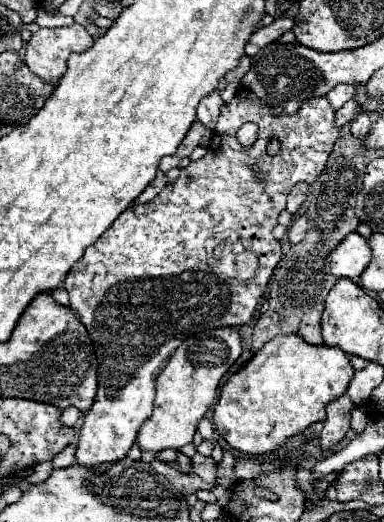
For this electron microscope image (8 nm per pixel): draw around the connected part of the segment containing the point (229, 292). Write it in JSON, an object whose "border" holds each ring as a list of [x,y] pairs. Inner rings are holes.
{"border":[[[240,88],[236,92],[236,96],[222,106],[222,114],[218,118],[218,124],[216,124],[216,130],[214,130],[214,136],[210,140],[210,146],[206,148],[206,154],[196,160],[196,162],[190,162],[186,168],[180,170],[180,176],[176,182],[170,182],[154,200],[146,202],[146,204],[138,204],[138,206],[132,206],[132,208],[126,208],[116,220],[114,224],[94,242],[86,248],[84,256],[70,268],[66,280],[64,280],[64,290],[68,292],[70,296],[70,310],[74,314],[78,314],[80,322],[86,326],[92,342],[94,342],[94,350],[96,350],[96,358],[98,358],[98,394],[96,394],[96,400],[92,404],[92,408],[86,412],[84,416],[84,424],[80,428],[80,438],[78,438],[78,450],[76,450],[76,464],[86,464],[86,466],[94,466],[94,464],[106,464],[106,462],[118,462],[122,460],[128,450],[132,448],[136,436],[138,436],[138,430],[140,426],[144,424],[144,420],[150,418],[150,412],[154,408],[154,396],[156,396],[156,388],[154,388],[154,380],[156,376],[160,374],[160,370],[166,366],[166,362],[170,360],[170,356],[174,354],[174,350],[188,338],[188,336],[194,336],[202,330],[208,330],[208,328],[222,328],[222,326],[234,326],[234,328],[240,328],[242,324],[250,322],[252,316],[254,316],[254,310],[264,294],[264,288],[276,268],[276,264],[280,262],[282,258],[282,246],[280,242],[272,236],[272,230],[274,226],[278,224],[278,216],[280,212],[286,208],[286,196],[290,194],[290,190],[298,184],[298,182],[314,182],[324,166],[326,166],[326,160],[332,152],[332,146],[334,142],[340,138],[340,128],[334,124],[334,108],[330,106],[328,98],[326,96],[320,96],[320,98],[308,98],[302,102],[302,106],[294,112],[294,114],[274,114],[272,108],[268,104],[264,104],[254,92],[250,92],[248,88]],[[244,122],[254,122],[258,126],[258,138],[256,142],[250,146],[250,148],[244,148],[240,146],[238,138],[236,138],[236,132],[238,128],[244,124]],[[270,140],[278,140],[280,142],[280,152],[276,156],[270,156],[266,154],[266,148],[268,148],[268,142]]]}

